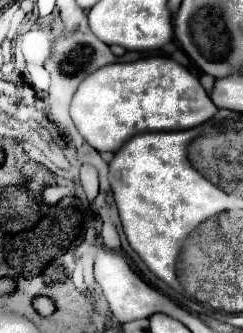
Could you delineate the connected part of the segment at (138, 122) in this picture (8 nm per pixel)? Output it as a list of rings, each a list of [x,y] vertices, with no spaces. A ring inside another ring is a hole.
[[[152,56],[128,64],[108,64],[78,86],[70,116],[84,140],[98,152],[118,152],[126,140],[142,132],[188,130],[210,120],[218,108],[184,66],[172,58]]]

